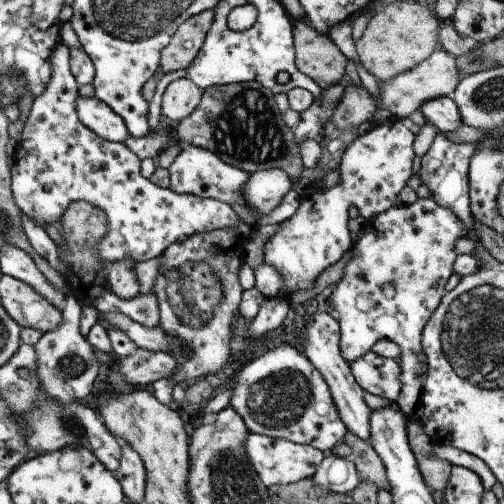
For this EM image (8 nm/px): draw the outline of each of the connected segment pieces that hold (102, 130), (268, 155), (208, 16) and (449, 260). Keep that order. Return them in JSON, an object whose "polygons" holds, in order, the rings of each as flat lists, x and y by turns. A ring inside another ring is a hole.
{"polygons":[[[78,92,76,112,78,112,80,122,82,122,86,128,90,128,97,136,104,138,104,140,114,143,124,143,124,140,130,136,128,128,126,128,126,124,124,124,124,120,122,120,118,114,115,114,104,102,95,98,95,96,92,98,82,98]],[[257,81,208,88,203,92,196,110,178,124,176,131,182,143,204,148,216,154,225,164,248,174,281,169,294,184,300,180,305,168,300,146,294,140,293,129,282,120,275,95],[214,94,222,94,224,100,216,100]],[[204,10,180,24,176,34,161,53,160,67,164,73,186,69,198,55,214,21,214,10]],[[418,198,413,204,397,204,379,216,366,219,364,230,366,234,354,244,353,256,351,259,348,258,343,276,336,283,328,299,332,314,340,324,339,348,344,360,350,365,356,358,372,351,374,344,381,339,396,344,400,348,398,364,400,364,402,389,395,402,399,410,411,418,417,412,423,390,424,372,428,370,428,358,422,346,423,330,446,294,445,286,450,276,454,274,454,262,458,258,455,243,466,236,466,228,462,220,448,208,439,206,432,198]]]}

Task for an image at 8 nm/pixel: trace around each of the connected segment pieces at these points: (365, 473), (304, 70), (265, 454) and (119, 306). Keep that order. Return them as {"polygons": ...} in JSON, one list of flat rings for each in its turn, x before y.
{"polygons":[[[348,431,345,442,352,450,353,462,358,470,360,481,367,481,378,486,378,489,390,491,390,484,386,478,386,468,380,456,370,446,369,442,358,439,352,432]],[[298,19,294,21,293,38,296,67,301,74,314,80,322,91,342,82,348,58,327,34]],[[253,433,248,434,248,438,244,440,244,452,248,454,248,462,254,466,262,484,268,488,276,484,288,485,313,478,318,464,324,460,324,454,312,446]],[[152,291,145,294,139,293,130,300,120,300,112,292,106,292,100,298,96,298,94,304,99,309,109,307,114,312,120,312,144,328,156,328,160,324,158,300]]]}

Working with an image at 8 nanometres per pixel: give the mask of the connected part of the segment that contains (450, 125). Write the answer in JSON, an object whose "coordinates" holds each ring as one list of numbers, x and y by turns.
{"coordinates":[[442,96,430,102,424,102,419,108,420,112,437,130,451,132,464,125,460,118,460,110,451,97]]}

